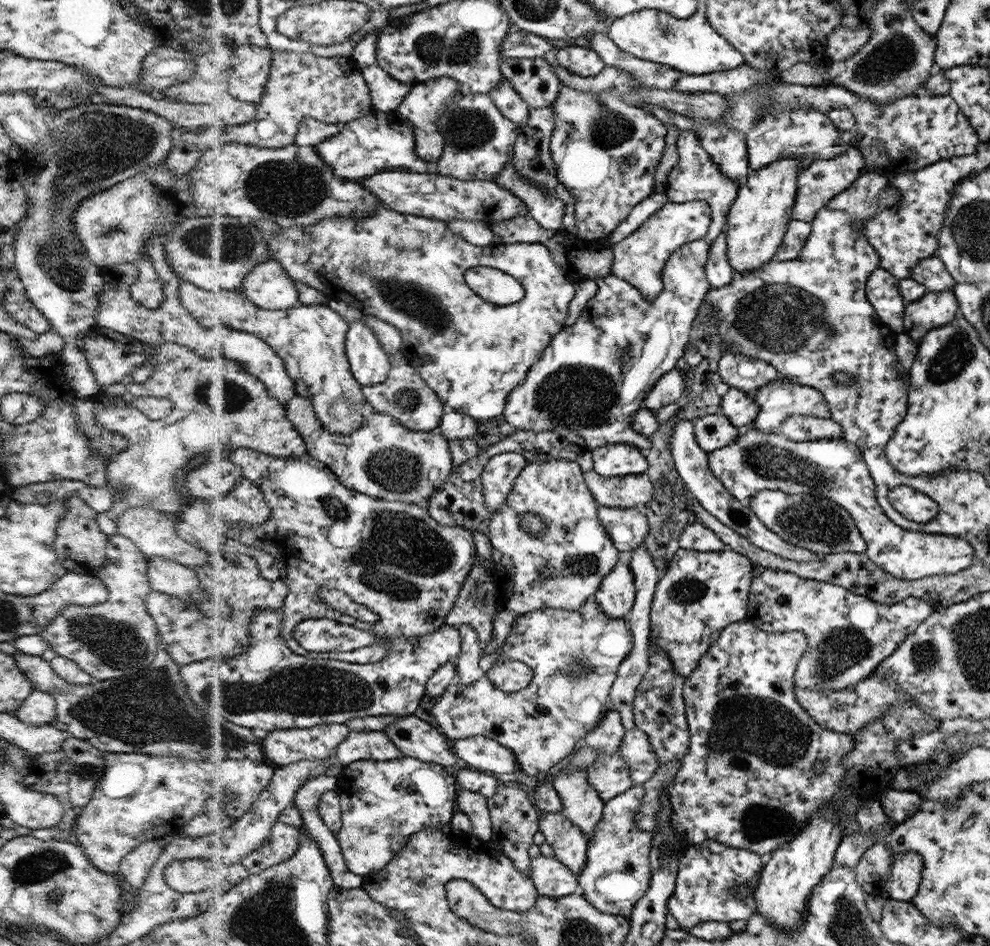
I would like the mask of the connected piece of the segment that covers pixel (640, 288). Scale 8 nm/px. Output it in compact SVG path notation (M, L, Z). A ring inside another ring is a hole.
M695 200L684 204L664 202L644 224L630 236L612 244L614 265L612 274L636 287L638 295L650 302L664 290L663 268L675 250L690 241L702 238L710 226L711 210L706 201Z

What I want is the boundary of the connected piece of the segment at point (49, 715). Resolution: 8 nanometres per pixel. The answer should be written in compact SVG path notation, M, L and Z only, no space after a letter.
M32 690L26 697L20 709L16 711L16 717L24 724L30 726L44 726L50 724L56 716L55 698L47 692Z

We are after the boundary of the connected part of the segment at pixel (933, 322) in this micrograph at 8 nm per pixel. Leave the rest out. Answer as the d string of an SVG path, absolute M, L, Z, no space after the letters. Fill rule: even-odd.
M952 289L927 291L923 298L907 303L903 333L920 345L930 330L950 325L960 313L958 295Z

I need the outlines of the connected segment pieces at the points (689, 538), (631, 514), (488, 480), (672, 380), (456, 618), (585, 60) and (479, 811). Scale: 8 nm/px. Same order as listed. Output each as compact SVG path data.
M692 523L687 525L681 532L679 548L686 550L697 550L698 552L711 553L712 551L726 550L726 543L711 529L703 523Z
M599 506L599 518L620 552L640 547L650 530L648 518L643 509L638 507Z
M503 452L490 457L480 475L486 506L490 512L503 508L515 481L527 464L527 458L517 452Z
M673 369L671 373L664 374L659 383L648 393L646 400L644 400L643 408L658 411L664 406L676 403L681 396L684 396L685 388L686 384L682 374Z
M477 557L470 576L460 589L460 598L448 615L447 624L460 628L461 624L470 623L478 631L482 646L486 647L492 640L492 622L500 605L492 576L482 568L482 563Z
M567 45L556 49L556 60L570 74L578 76L596 76L603 72L605 62L602 56L591 47Z
M462 789L459 793L458 810L464 812L471 821L472 834L480 841L490 842L494 837L491 814L487 806L487 798L482 794Z

